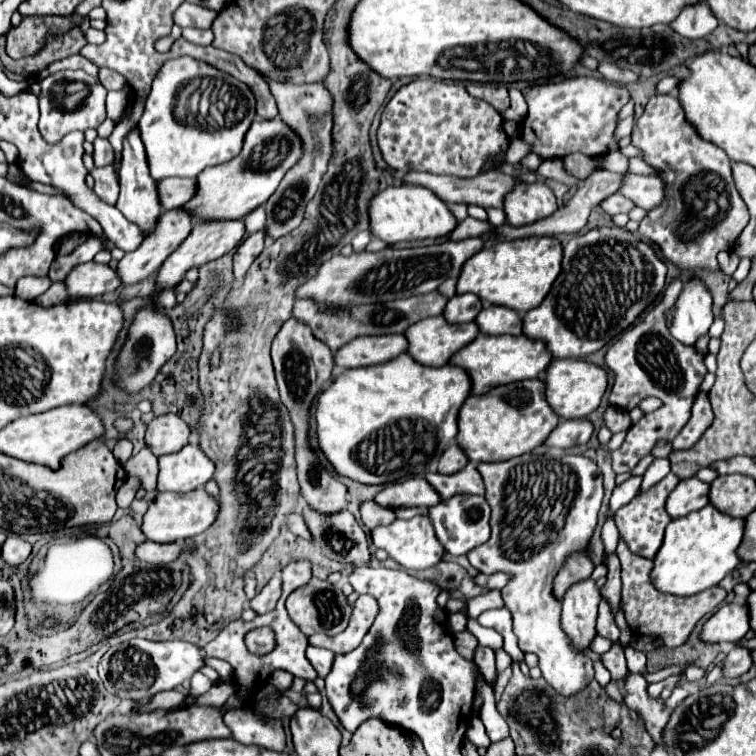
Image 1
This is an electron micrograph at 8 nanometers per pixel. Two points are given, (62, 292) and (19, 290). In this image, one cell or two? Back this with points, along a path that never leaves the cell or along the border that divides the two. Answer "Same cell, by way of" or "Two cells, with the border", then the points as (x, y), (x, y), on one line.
Two cells, with the border (35, 301), (40, 295), (42, 295), (42, 293), (45, 293), (50, 288), (50, 285), (52, 285), (53, 282)

